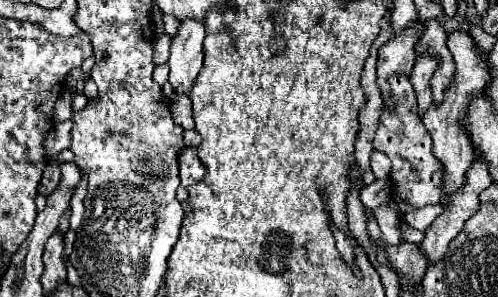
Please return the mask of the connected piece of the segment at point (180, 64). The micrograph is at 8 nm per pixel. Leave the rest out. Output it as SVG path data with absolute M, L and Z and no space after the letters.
M186 18L180 22L178 34L172 38L170 46L170 78L168 82L174 86L174 90L188 94L204 60L202 52L202 40L204 40L204 22Z

